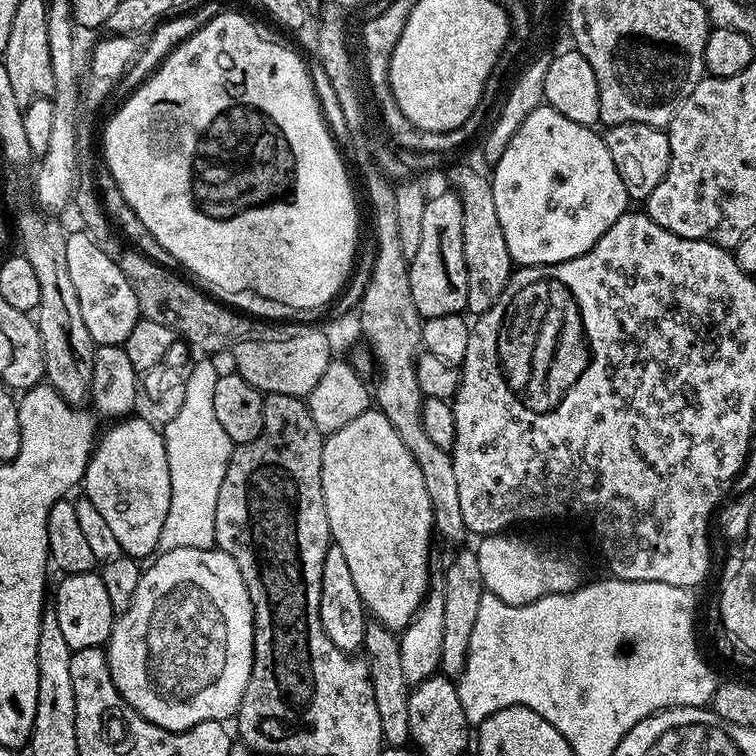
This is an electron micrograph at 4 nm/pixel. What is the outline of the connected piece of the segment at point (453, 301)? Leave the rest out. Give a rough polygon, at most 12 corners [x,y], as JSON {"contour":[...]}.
{"contour":[[426,202],[408,261],[424,319],[467,309],[462,202]]}

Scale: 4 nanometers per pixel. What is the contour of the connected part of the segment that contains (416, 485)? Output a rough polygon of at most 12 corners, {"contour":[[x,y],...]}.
{"contour":[[386,414],[327,433],[322,494],[375,623],[428,594],[434,529]]}

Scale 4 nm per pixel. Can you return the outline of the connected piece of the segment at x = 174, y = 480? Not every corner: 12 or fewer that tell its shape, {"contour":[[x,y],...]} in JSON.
{"contour":[[187,369],[162,428],[170,510],[157,553],[216,548],[234,445],[214,411],[220,376]]}

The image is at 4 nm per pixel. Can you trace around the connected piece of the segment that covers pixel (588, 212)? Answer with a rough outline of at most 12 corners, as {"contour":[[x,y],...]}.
{"contour":[[541,106],[491,169],[513,265],[629,211],[595,127]]}

